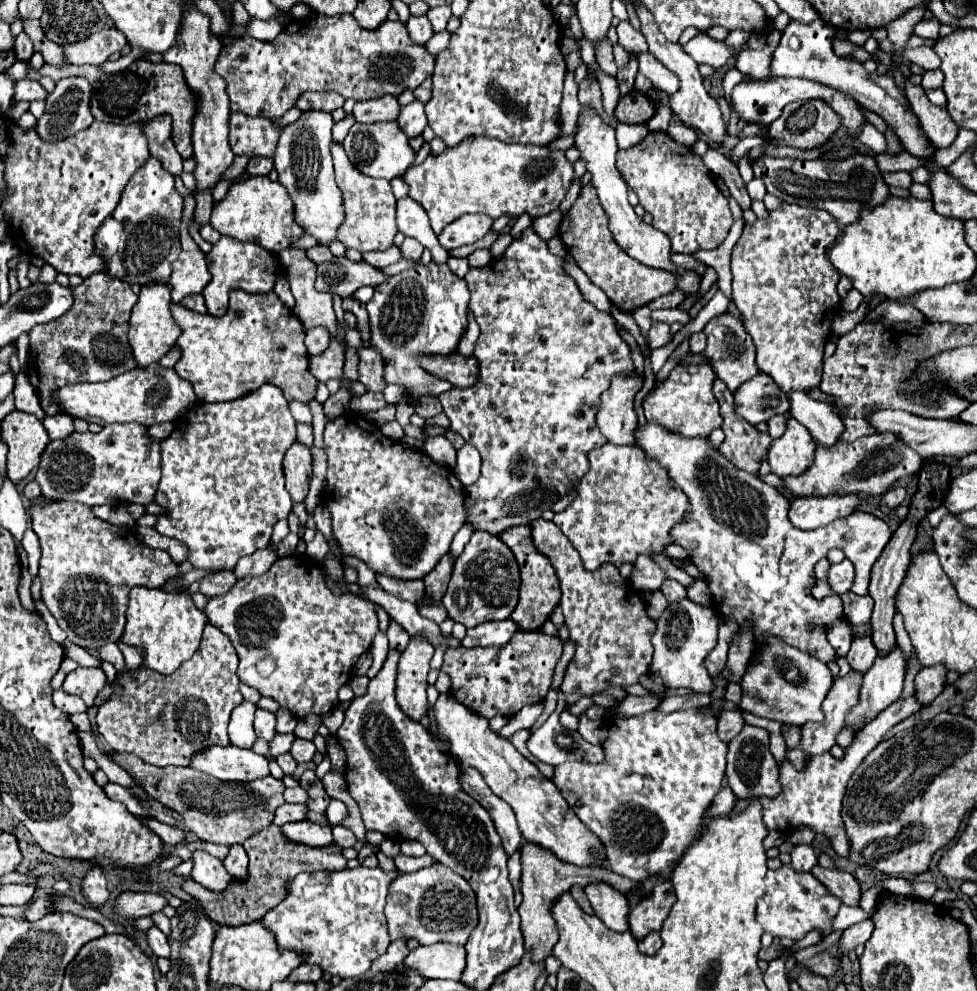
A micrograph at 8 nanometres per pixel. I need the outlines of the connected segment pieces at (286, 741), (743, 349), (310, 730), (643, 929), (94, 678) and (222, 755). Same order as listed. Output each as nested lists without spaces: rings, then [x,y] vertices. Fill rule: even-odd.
[[[288,733],[288,735],[276,735],[276,739],[272,739],[272,743],[270,743],[270,753],[272,753],[274,757],[278,757],[278,755],[290,751],[294,739],[296,739],[294,733]]]
[[[724,315],[724,319],[712,319],[704,327],[704,333],[708,337],[708,347],[704,351],[706,359],[710,361],[716,377],[726,383],[726,387],[730,389],[730,393],[736,393],[736,389],[744,381],[752,379],[758,373],[758,367],[756,367],[756,361],[754,361],[756,349],[754,349],[752,337],[744,331],[744,325],[740,323],[740,319],[736,319],[732,315]]]
[[[308,715],[308,717],[298,721],[294,733],[296,735],[308,735],[308,739],[314,739],[314,735],[316,735],[320,725],[322,725],[322,717],[320,715]]]
[[[656,883],[652,887],[652,895],[648,899],[642,899],[634,911],[630,911],[630,933],[636,937],[636,941],[642,941],[650,931],[660,931],[664,919],[668,917],[672,903],[676,897],[672,895],[672,883]]]
[[[78,667],[78,669],[74,669],[72,673],[66,675],[62,689],[70,695],[82,697],[84,703],[88,707],[92,707],[94,699],[96,699],[96,693],[104,687],[104,683],[106,683],[106,675],[100,667],[96,667],[96,669]]]
[[[236,745],[228,747],[210,747],[200,755],[194,755],[192,767],[198,771],[210,773],[220,781],[254,781],[270,775],[268,761],[254,753],[252,749],[240,749]]]

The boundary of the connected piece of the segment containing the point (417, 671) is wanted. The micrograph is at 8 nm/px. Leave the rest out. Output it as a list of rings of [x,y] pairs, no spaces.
[[[410,637],[408,647],[400,655],[398,675],[396,675],[396,701],[400,709],[420,721],[428,711],[426,701],[426,677],[430,671],[430,659],[434,655],[434,645],[424,637]]]

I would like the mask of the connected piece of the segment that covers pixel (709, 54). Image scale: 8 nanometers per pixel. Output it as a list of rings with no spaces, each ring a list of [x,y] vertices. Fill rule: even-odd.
[[[700,33],[692,41],[688,41],[688,45],[684,45],[682,49],[688,55],[694,55],[698,63],[706,63],[706,65],[712,65],[718,69],[718,67],[726,65],[730,57],[738,55],[746,47],[748,45],[742,45],[740,49],[730,49],[726,43],[718,43],[718,41],[710,39],[706,33]]]

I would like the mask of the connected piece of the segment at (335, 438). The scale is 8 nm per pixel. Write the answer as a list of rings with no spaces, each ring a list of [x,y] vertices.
[[[346,413],[342,417],[336,417],[332,421],[326,423],[326,431],[324,431],[324,449],[326,449],[326,455],[328,455],[328,477],[326,477],[326,489],[324,489],[324,505],[330,509],[332,513],[332,535],[334,535],[334,541],[330,541],[330,553],[336,557],[336,559],[342,559],[342,557],[358,557],[362,559],[372,571],[376,573],[386,573],[386,575],[392,575],[392,577],[398,577],[398,579],[422,579],[426,577],[432,567],[436,567],[436,563],[440,561],[440,557],[444,553],[450,551],[450,543],[456,535],[456,531],[466,523],[466,505],[464,505],[464,487],[462,483],[456,479],[456,475],[452,475],[452,469],[448,467],[442,467],[438,463],[434,463],[426,453],[422,451],[412,451],[412,449],[406,449],[404,445],[400,445],[398,441],[392,441],[388,437],[384,437],[378,427],[370,421],[366,421],[364,417],[360,415],[354,415],[354,413]]]

